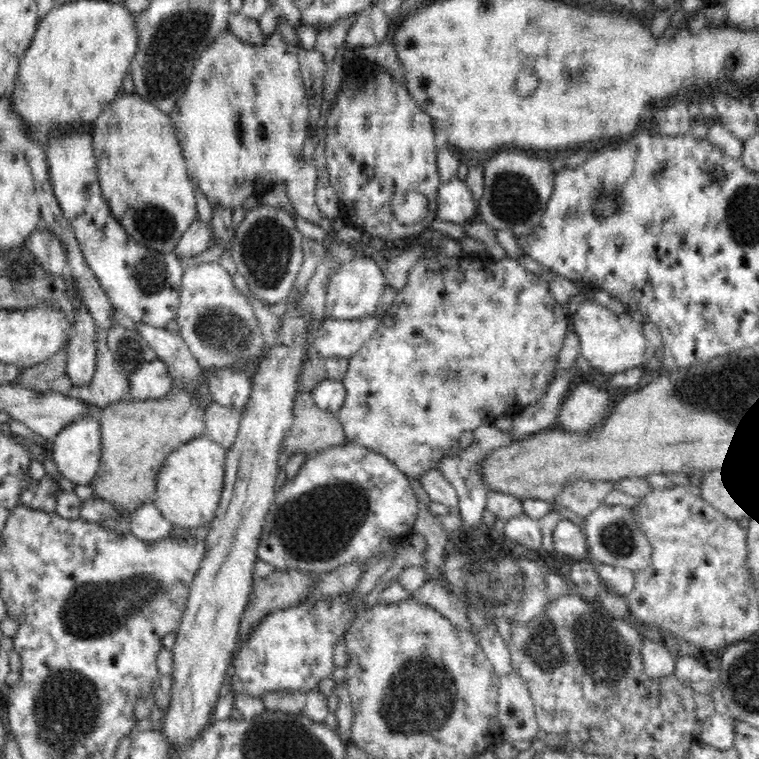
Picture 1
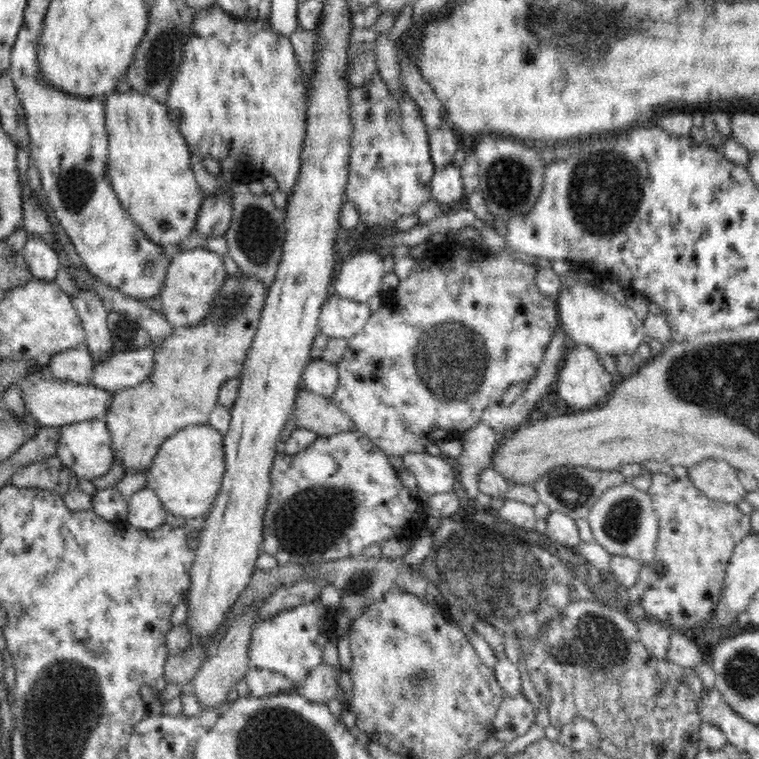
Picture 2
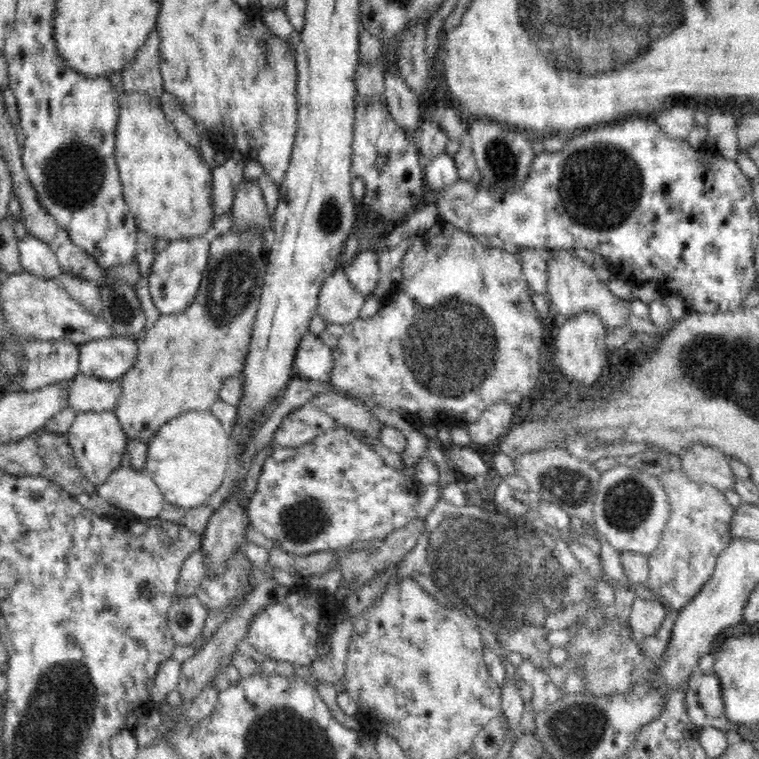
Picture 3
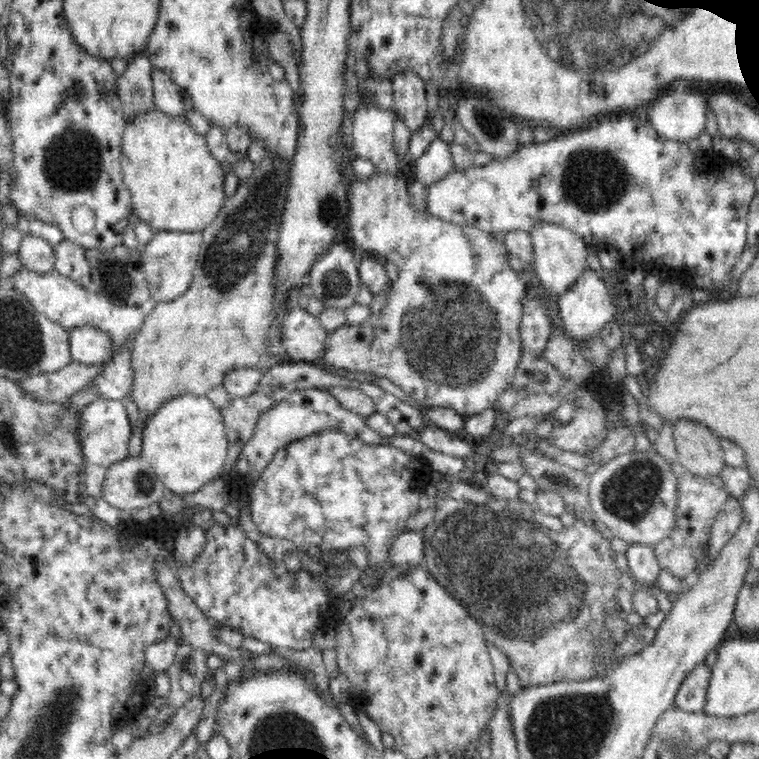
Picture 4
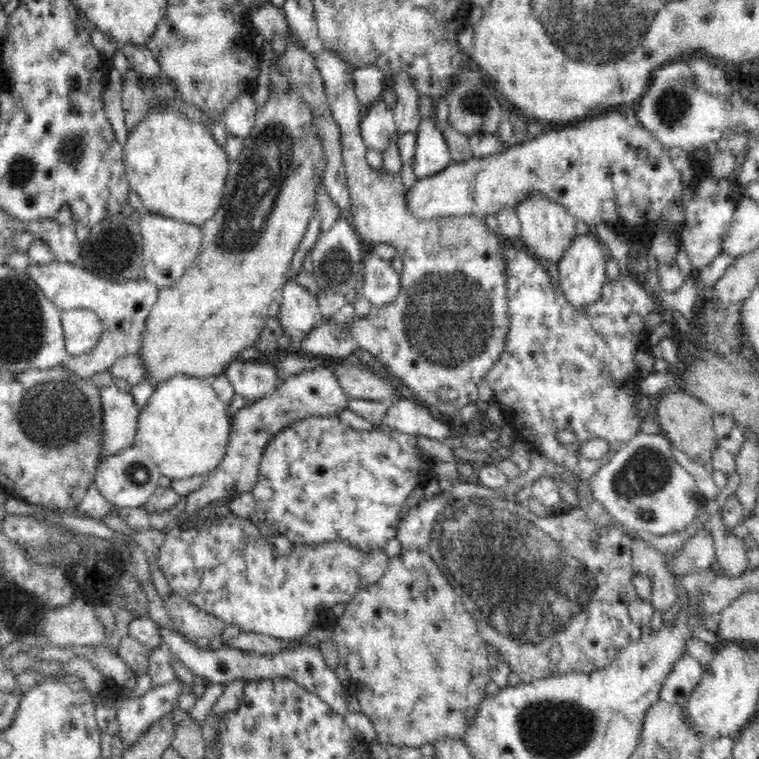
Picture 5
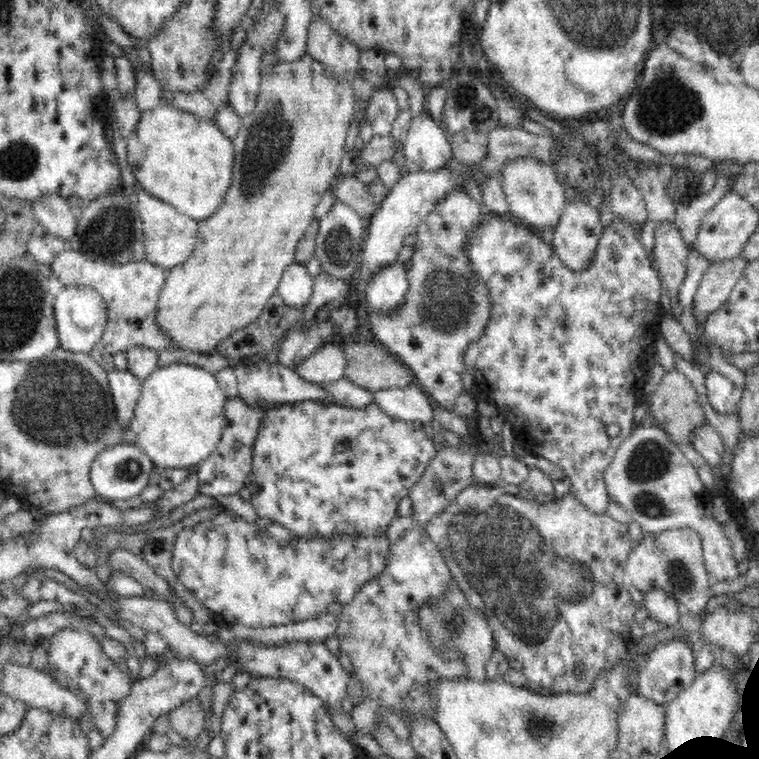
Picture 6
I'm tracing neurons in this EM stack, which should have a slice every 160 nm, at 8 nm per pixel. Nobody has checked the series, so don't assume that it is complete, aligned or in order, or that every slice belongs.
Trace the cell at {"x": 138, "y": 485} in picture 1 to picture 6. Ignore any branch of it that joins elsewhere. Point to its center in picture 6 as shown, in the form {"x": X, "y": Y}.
{"x": 289, "y": 151}

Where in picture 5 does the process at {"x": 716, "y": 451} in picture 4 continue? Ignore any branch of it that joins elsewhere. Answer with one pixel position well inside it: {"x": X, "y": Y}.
{"x": 689, "y": 424}

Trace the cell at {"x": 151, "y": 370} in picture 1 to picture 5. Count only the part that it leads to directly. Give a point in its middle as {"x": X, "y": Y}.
{"x": 83, "y": 328}

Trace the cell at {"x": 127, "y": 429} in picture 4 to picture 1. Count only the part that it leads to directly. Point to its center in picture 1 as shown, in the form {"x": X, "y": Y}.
{"x": 77, "y": 450}

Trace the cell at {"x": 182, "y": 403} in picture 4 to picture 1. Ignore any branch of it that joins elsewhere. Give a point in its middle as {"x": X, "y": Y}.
{"x": 190, "y": 486}

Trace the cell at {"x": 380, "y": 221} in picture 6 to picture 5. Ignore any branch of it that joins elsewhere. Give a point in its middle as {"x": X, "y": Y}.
{"x": 611, "y": 171}

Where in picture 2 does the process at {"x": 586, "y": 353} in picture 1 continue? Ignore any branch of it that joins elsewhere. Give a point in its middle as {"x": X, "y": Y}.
{"x": 592, "y": 318}

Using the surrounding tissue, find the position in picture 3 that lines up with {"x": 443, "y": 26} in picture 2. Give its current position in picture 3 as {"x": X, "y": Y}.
{"x": 443, "y": 26}

